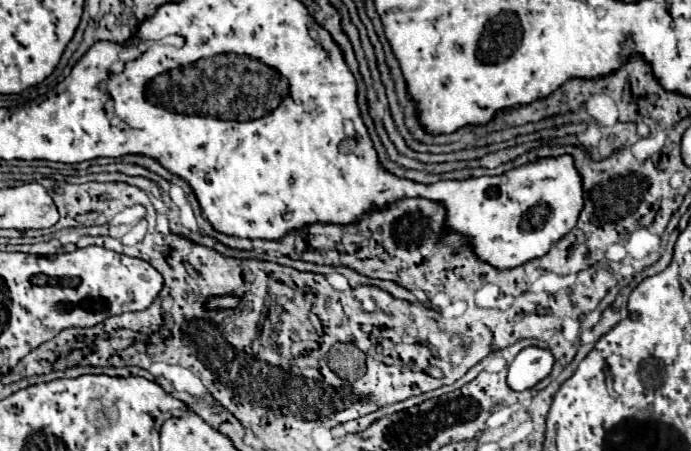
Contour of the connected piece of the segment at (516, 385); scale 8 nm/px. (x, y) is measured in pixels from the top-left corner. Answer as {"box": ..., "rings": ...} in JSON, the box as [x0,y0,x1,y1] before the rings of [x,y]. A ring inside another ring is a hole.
{"box":[507,346,555,392],"rings":[[[527,346],[509,364],[507,384],[517,392],[529,390],[537,382],[541,382],[545,376],[549,376],[553,362],[555,358],[551,350],[539,348],[539,346]]]}

